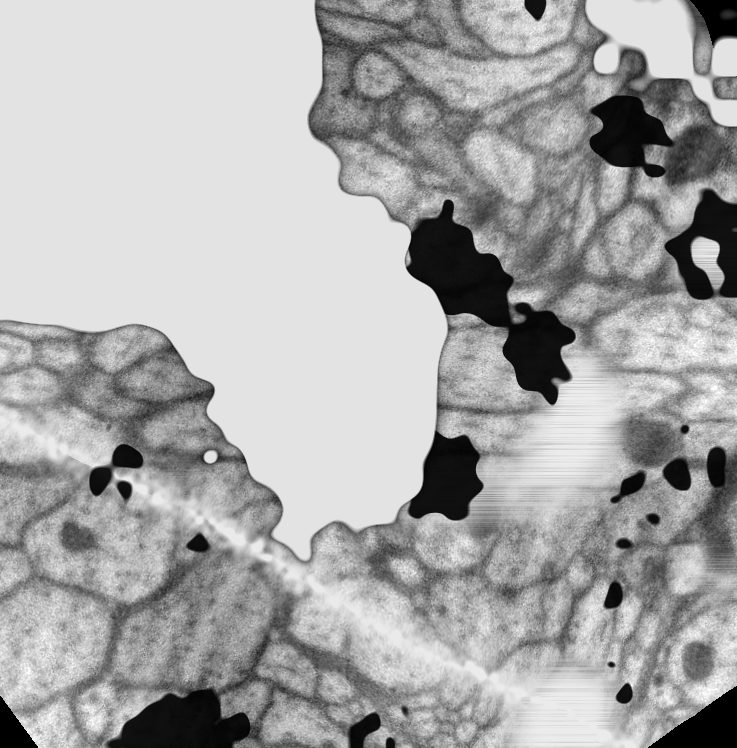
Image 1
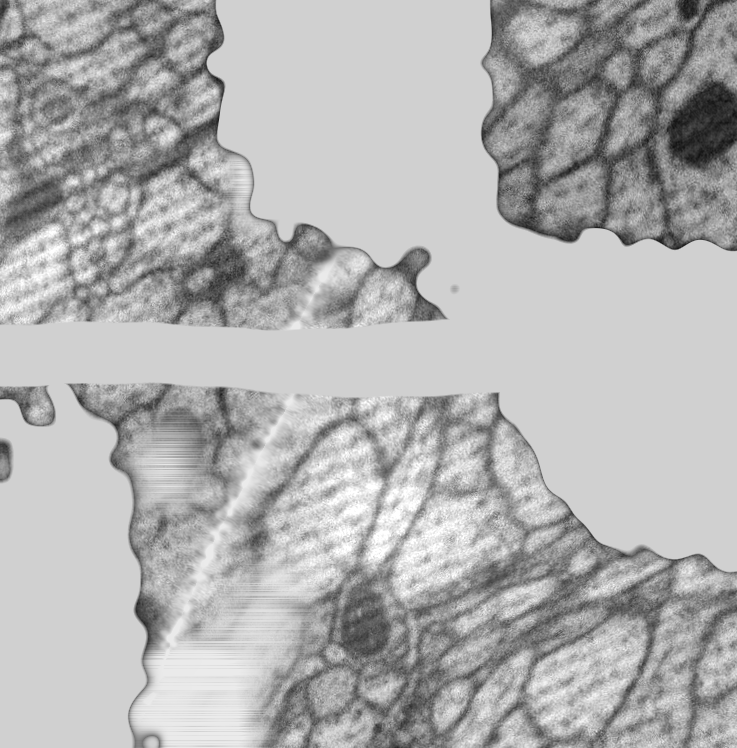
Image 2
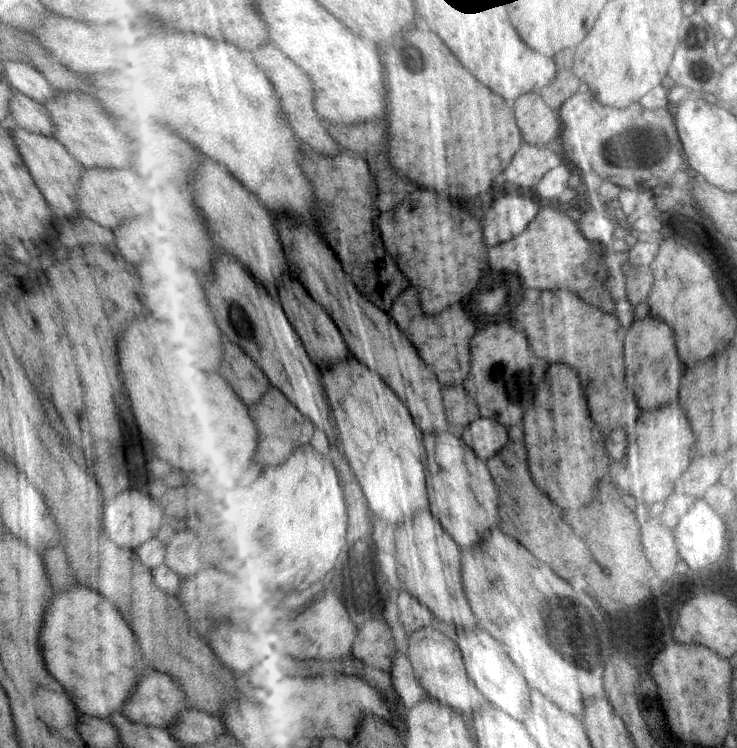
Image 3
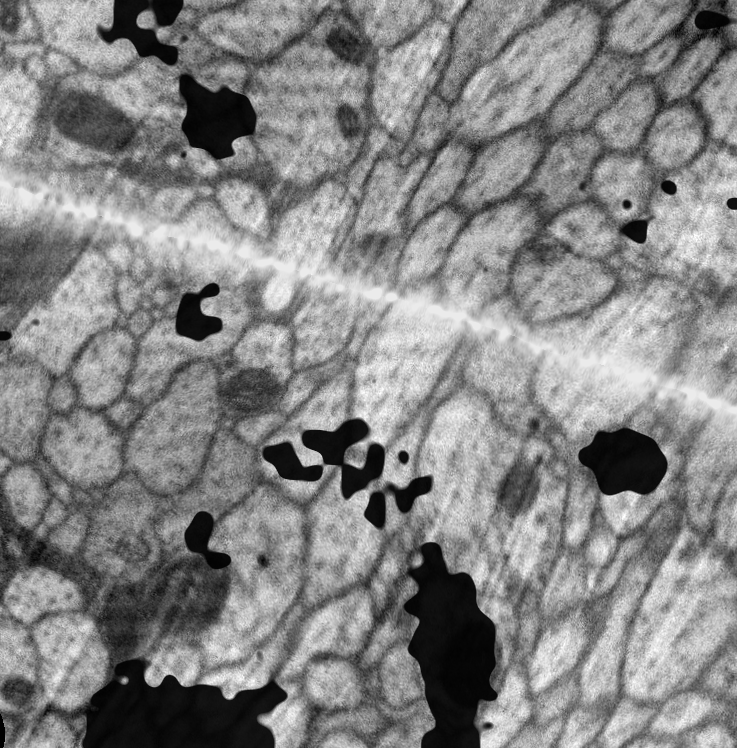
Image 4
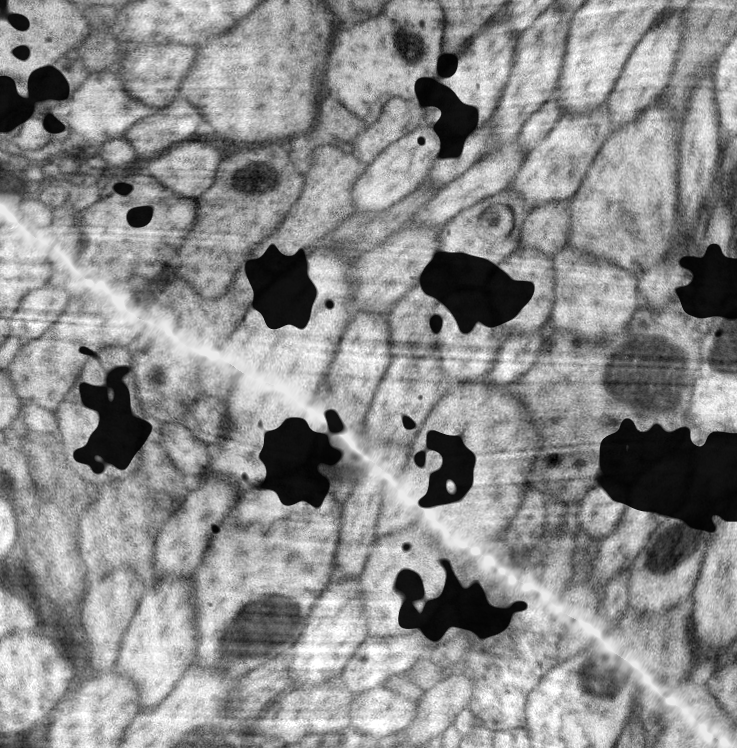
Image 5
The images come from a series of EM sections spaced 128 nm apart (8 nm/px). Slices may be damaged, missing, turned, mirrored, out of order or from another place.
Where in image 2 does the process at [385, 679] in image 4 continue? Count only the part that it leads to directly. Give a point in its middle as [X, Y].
[331, 691]

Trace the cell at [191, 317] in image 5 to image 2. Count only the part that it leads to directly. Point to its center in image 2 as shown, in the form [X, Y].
[258, 318]

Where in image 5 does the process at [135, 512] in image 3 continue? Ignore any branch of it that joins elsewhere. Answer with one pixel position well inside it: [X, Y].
[600, 509]

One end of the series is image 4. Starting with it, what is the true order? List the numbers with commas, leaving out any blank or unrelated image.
4, 3, 2, 1, 5

